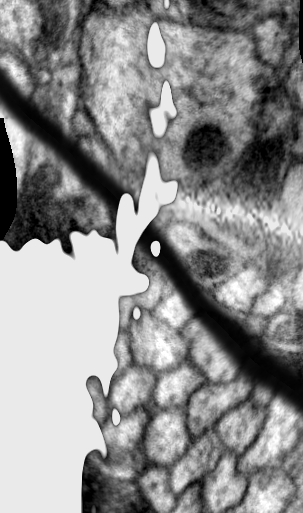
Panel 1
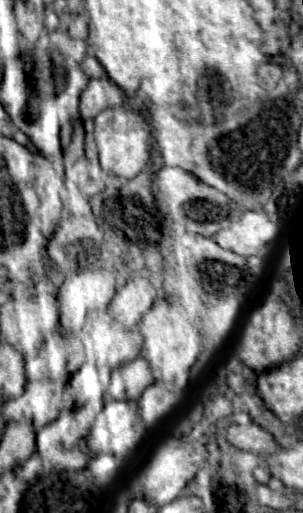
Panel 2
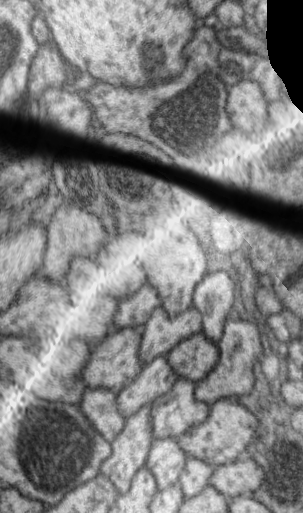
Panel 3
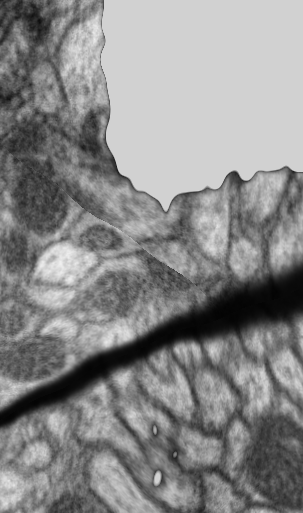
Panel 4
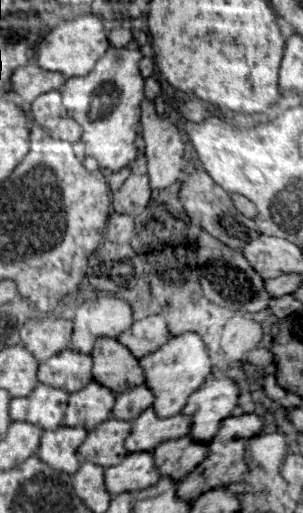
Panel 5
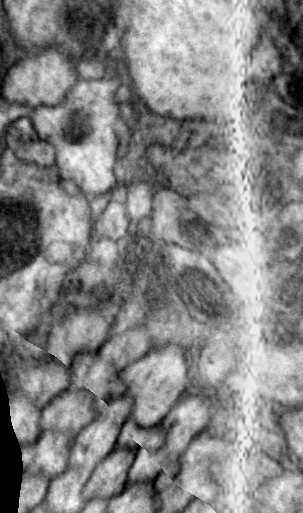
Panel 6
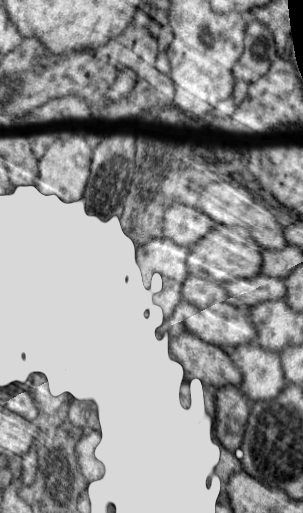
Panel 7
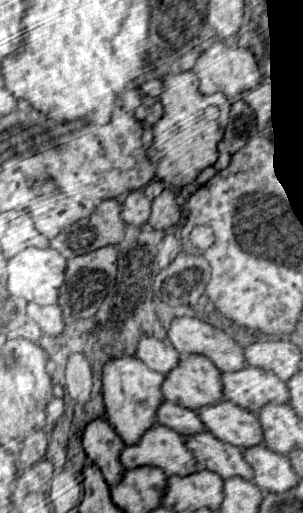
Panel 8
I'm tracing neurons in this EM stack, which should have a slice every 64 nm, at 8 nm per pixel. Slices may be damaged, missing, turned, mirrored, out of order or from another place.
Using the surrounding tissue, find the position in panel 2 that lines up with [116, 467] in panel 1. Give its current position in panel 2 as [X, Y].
[71, 454]

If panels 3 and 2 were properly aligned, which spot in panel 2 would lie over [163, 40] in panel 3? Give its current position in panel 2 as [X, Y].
[218, 62]

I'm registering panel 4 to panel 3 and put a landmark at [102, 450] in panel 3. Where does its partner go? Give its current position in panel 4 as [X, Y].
[239, 483]

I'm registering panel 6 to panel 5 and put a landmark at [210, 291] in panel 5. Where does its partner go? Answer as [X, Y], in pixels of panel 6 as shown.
[191, 304]

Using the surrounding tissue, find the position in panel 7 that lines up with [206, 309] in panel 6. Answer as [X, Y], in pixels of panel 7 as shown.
[107, 209]

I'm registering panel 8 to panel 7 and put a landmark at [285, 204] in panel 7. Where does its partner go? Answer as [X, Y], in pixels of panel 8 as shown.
[241, 317]

